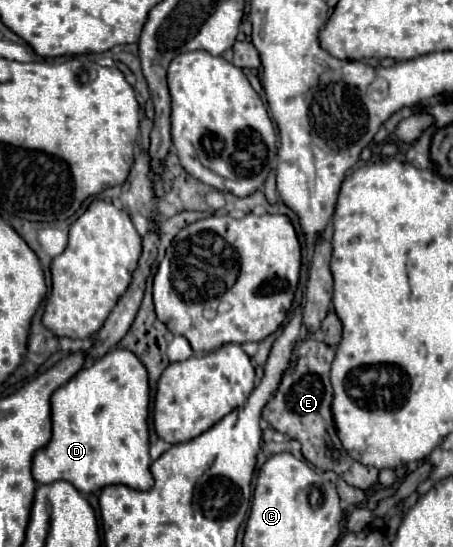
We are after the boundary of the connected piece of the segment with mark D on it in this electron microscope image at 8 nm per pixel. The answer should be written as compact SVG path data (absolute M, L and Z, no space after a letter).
M110 350L90 367L79 371L69 383L59 387L51 397L51 421L53 437L45 449L39 449L33 457L33 477L39 485L65 479L73 483L83 495L97 493L107 485L127 485L131 489L147 491L153 487L153 475L149 471L149 427L143 425L145 407L149 411L149 373L141 359L133 351Z

